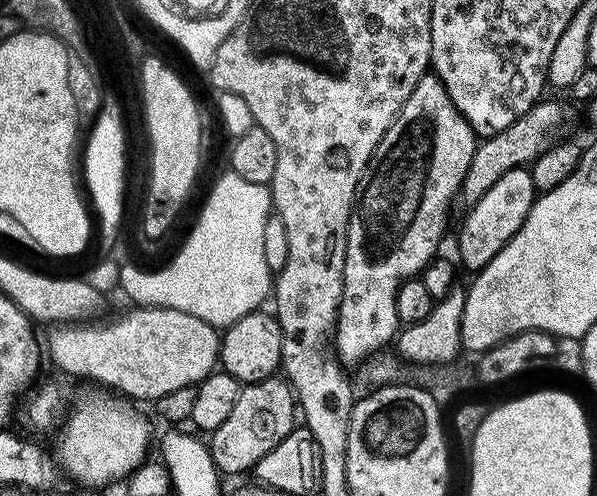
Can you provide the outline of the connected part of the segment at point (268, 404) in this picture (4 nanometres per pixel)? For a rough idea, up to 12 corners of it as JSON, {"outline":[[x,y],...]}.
{"outline":[[282,376],[243,385],[209,435],[220,474],[255,464],[297,428]]}

